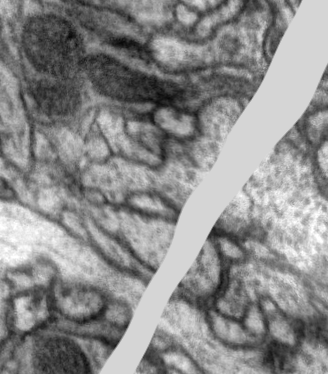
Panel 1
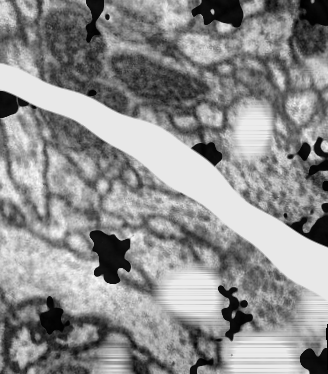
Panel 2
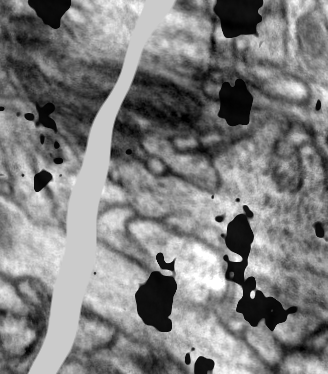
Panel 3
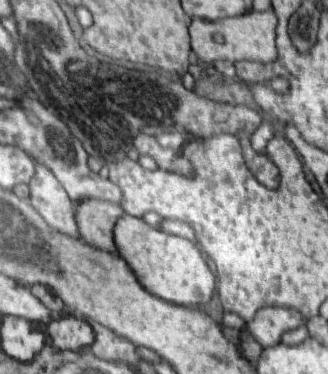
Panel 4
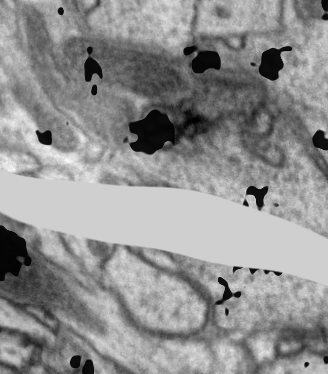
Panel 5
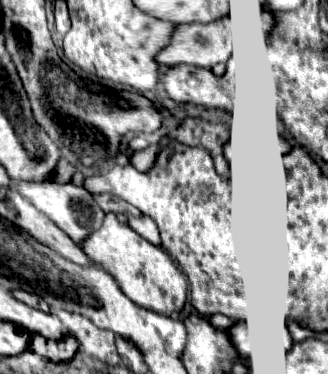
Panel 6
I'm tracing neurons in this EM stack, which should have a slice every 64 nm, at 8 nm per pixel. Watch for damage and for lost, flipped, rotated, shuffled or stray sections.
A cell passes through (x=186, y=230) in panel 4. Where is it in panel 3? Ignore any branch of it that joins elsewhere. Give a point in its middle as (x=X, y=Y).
(x=207, y=234)

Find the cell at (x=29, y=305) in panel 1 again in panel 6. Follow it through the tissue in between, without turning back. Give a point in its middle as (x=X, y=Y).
(x=1, y=339)

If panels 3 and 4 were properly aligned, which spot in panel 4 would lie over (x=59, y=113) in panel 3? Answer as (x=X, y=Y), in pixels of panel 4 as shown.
(x=75, y=117)

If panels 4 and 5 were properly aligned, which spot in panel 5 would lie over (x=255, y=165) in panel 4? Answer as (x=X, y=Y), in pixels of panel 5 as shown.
(x=260, y=143)

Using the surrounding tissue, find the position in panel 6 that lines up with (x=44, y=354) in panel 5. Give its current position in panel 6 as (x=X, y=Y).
(x=42, y=341)

